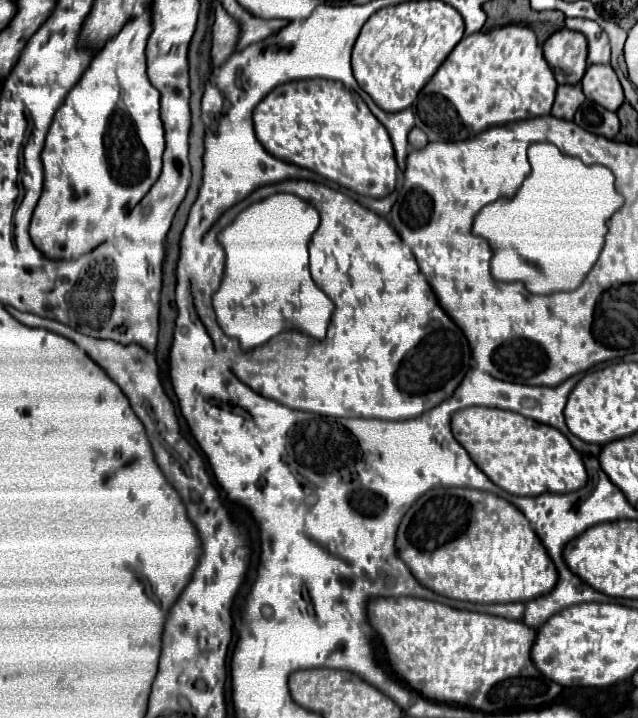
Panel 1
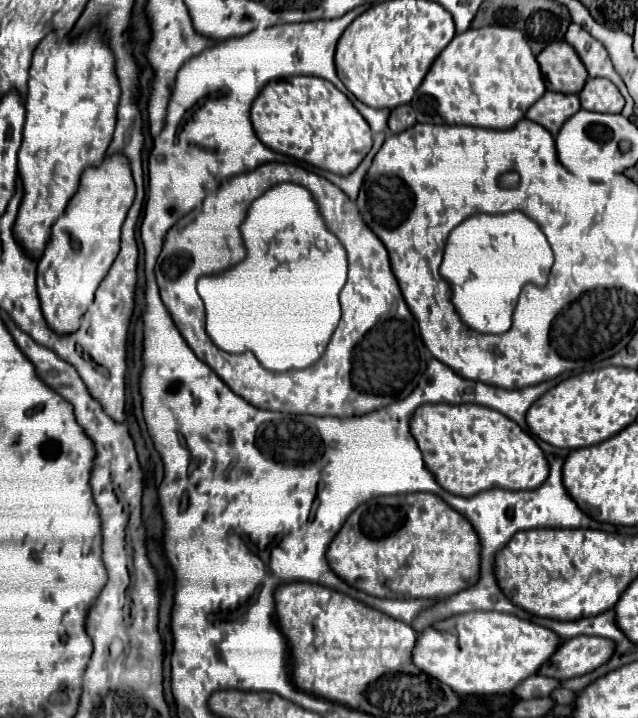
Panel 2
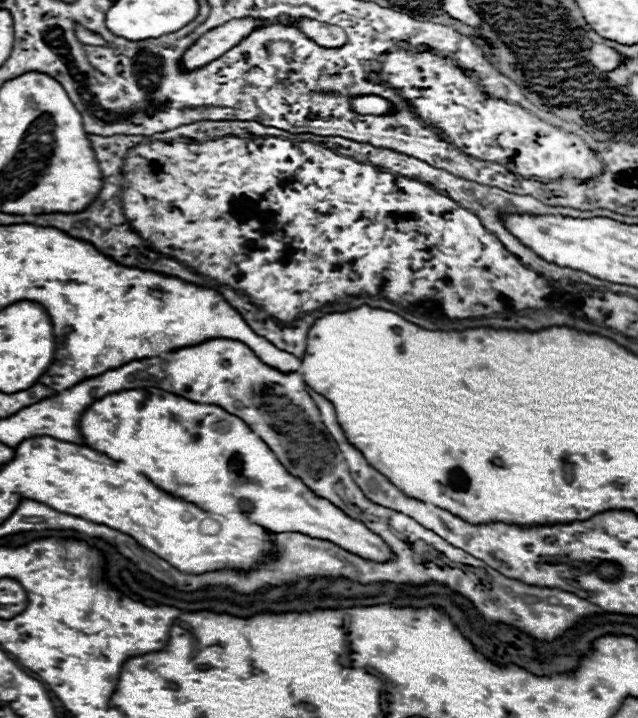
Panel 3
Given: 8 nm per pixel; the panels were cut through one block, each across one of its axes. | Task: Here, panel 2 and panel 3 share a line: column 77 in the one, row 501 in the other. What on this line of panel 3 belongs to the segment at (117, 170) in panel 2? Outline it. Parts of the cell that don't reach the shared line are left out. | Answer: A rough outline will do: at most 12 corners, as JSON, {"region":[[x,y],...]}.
{"region":[[108,394],[86,444],[216,516],[390,560],[220,406]]}

